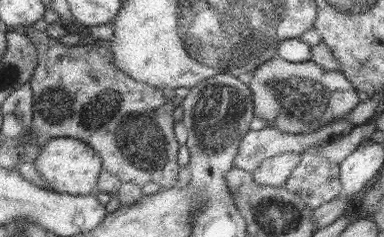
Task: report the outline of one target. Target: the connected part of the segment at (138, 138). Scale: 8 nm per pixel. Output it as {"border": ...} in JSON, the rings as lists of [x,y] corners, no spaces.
{"border":[[[33,26],[26,28],[26,35],[37,49],[39,60],[33,78],[28,82],[33,91],[34,113],[32,132],[29,132],[32,138],[45,141],[59,137],[82,140],[100,154],[103,170],[123,183],[131,181],[143,187],[153,182],[163,189],[173,188],[180,168],[180,145],[173,132],[173,110],[178,101],[165,97],[156,86],[139,82],[117,70],[113,66],[114,58],[108,44],[79,42],[78,45],[69,46],[49,36],[47,31],[41,32]]]}

